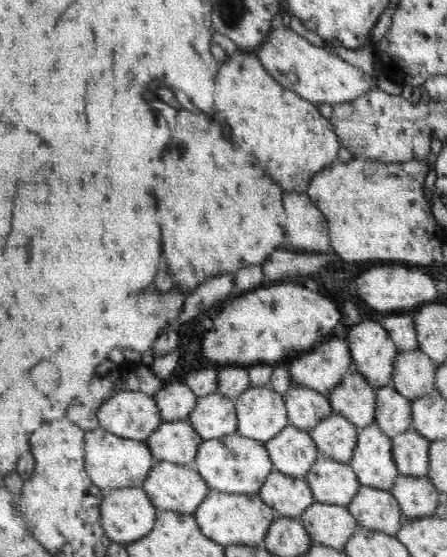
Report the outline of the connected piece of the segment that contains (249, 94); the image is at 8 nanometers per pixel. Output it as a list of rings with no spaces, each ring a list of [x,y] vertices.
[[[237,53],[229,61],[219,63],[215,77],[214,103],[217,113],[225,115],[237,143],[249,153],[261,171],[267,173],[275,183],[279,183],[285,192],[305,193],[312,177],[321,169],[337,161],[340,141],[330,120],[321,116],[317,105],[299,97],[294,91],[283,88],[276,79],[263,67],[257,56]]]

